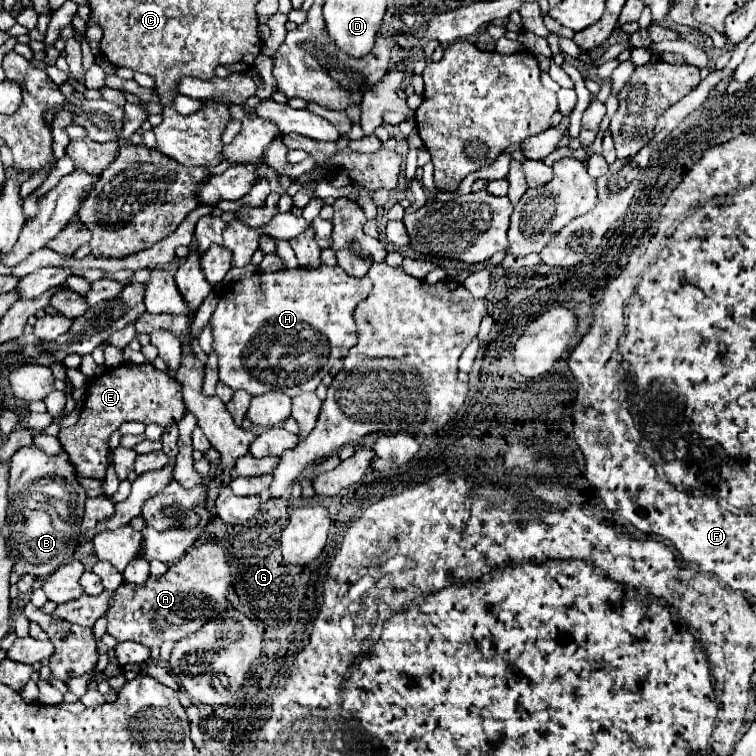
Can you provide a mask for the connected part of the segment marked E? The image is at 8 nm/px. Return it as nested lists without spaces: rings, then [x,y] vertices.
[[[122,363],[116,369],[106,371],[104,375],[96,377],[88,385],[88,393],[84,399],[84,407],[80,419],[74,427],[62,429],[58,439],[62,449],[68,453],[70,463],[76,467],[76,473],[82,477],[104,479],[108,469],[108,437],[126,421],[140,421],[144,425],[160,425],[168,429],[176,425],[186,413],[184,399],[182,399],[182,385],[166,371],[158,371],[150,363],[130,365]]]

